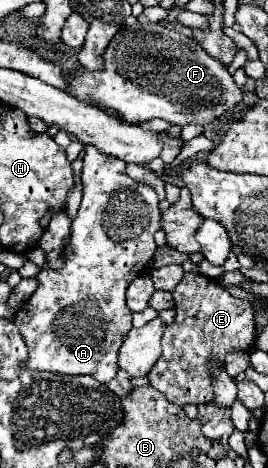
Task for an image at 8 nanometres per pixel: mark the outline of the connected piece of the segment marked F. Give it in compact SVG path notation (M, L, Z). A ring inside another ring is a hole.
M159 23L121 29L105 49L103 61L105 69L97 73L77 69L69 79L69 95L111 107L131 123L157 117L181 127L207 125L243 101L243 89L223 63L209 57L193 37Z

